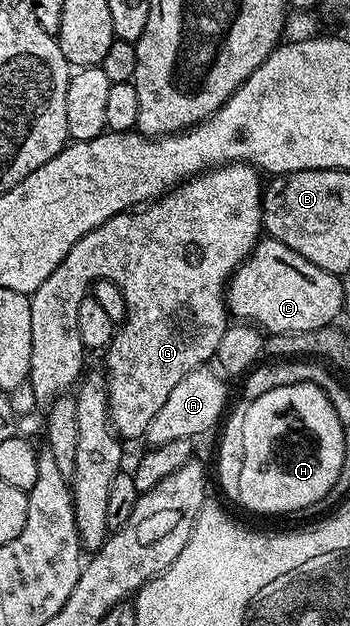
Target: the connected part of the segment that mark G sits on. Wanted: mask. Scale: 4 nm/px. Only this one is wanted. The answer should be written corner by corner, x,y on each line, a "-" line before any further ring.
226,163
199,173
196,177
189,178
188,181
181,182
176,189
169,190
165,196
148,202
148,204
138,208
136,211
120,213
111,219
107,219
107,223
95,227
95,231
83,235
83,239
79,239
79,243
75,243
75,247
71,247
71,251
63,259
63,263
59,263
55,274
57,285
53,285
54,283
40,285
29,297
29,306
31,307
31,367
29,368
28,381
31,387
34,388
37,405
41,407
48,406
68,390
65,389
68,385
73,387
78,384
79,378
83,373
81,360
87,356
86,350
79,339
79,303
87,300
87,294
90,292
94,281
110,281
123,291
123,299
127,303
127,311
125,312
124,321
120,322
118,328
121,330
118,333
116,330
110,336
109,344
103,353
103,356
105,356
103,369
107,374
107,388
109,391
109,420
114,430
122,438
144,438
147,427
151,427
151,419
155,419
155,415
162,409
163,403
167,403
167,395
171,395
171,390
175,387
175,383
179,383
179,379
183,379
183,375
200,369
206,363
214,360
219,347
219,339
223,339
223,331
227,328
227,320
225,321
225,317
227,318
225,290
228,286
229,278
237,272
241,262
252,253
258,241
262,240
263,237
263,226
261,223
262,196
263,177
254,166
248,163

